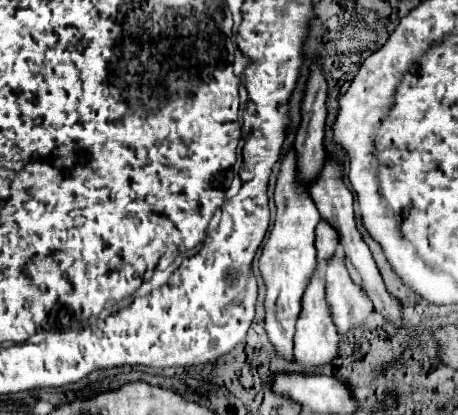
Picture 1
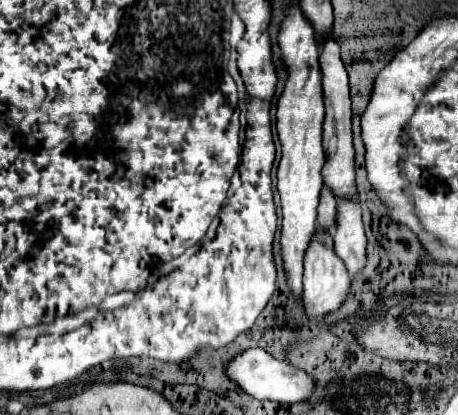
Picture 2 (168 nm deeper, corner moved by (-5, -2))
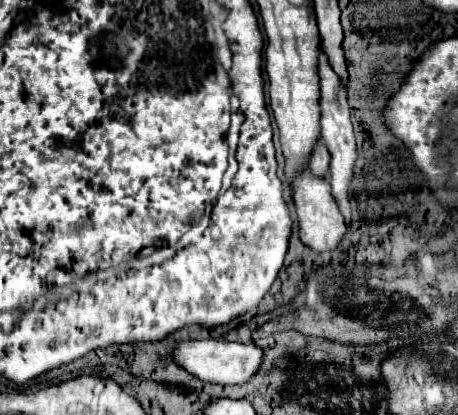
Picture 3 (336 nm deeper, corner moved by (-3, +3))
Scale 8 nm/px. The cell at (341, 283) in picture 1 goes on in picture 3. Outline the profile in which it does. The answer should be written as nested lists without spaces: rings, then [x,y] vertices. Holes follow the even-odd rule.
[[[323,52],[319,56],[319,76],[321,76],[321,138],[323,138],[323,144],[327,146],[327,150],[331,154],[331,164],[329,164],[331,194],[335,196],[339,210],[343,212],[345,226],[349,228],[351,222],[353,222],[349,200],[351,200],[351,178],[353,178],[355,162],[357,162],[357,144],[355,144],[355,136],[353,136],[353,126],[351,126],[351,118],[349,118],[349,106],[347,106],[345,90],[341,88],[337,74],[327,64],[327,58],[325,58]]]

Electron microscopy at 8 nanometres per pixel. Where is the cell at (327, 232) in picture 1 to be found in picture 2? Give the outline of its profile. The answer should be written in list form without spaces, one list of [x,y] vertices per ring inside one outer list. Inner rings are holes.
[[[323,185],[319,197],[319,217],[317,217],[319,227],[329,229],[331,225],[335,225],[335,217],[337,217],[337,197],[329,187]]]

